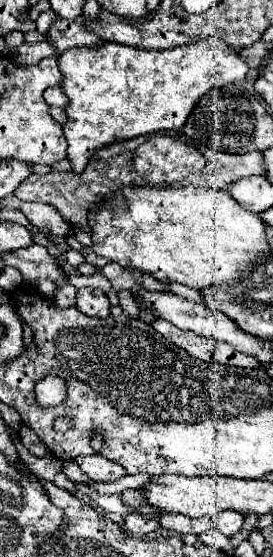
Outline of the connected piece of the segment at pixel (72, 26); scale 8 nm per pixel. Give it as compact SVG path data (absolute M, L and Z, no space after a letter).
M56 19L48 35L54 35L54 47L58 53L72 47L98 47L102 43L102 39L96 33L90 33L80 21Z

